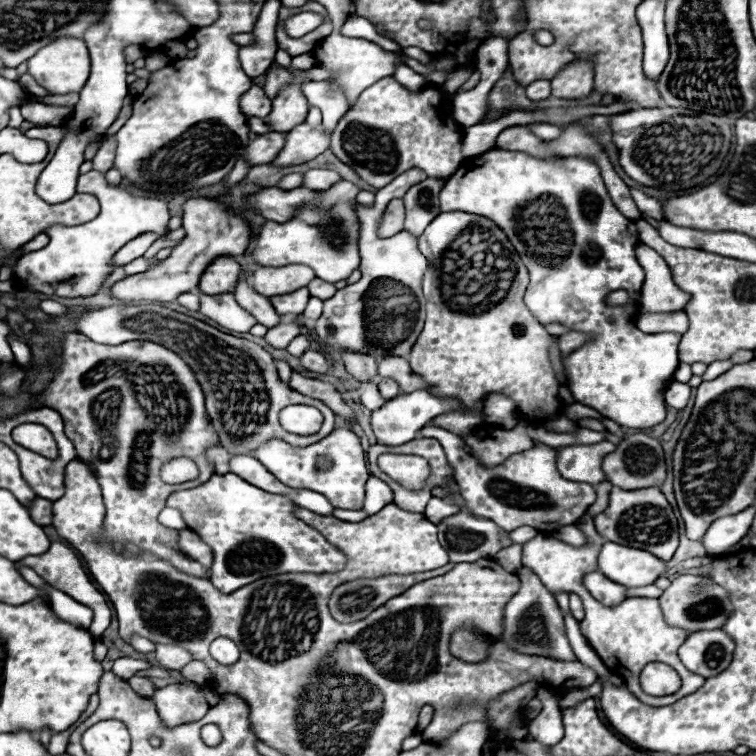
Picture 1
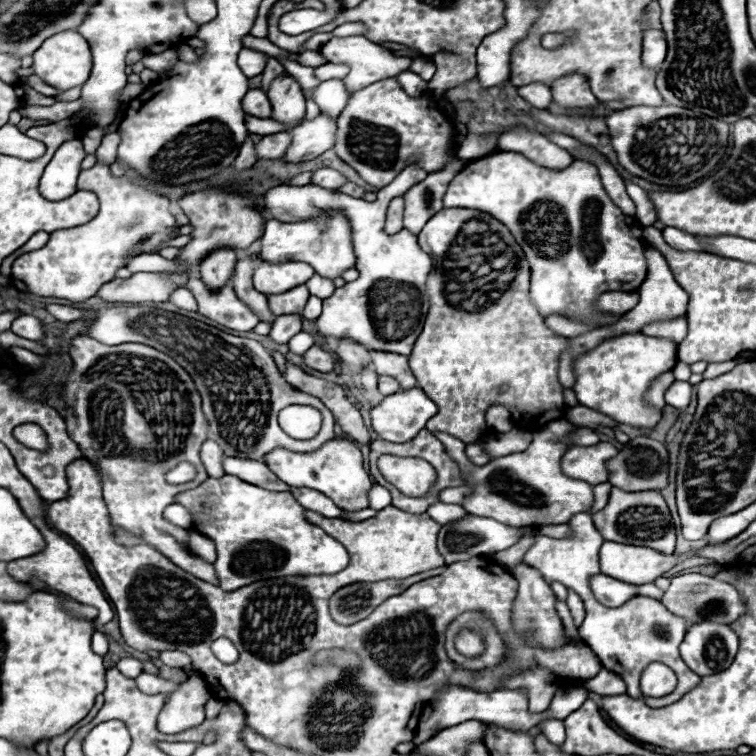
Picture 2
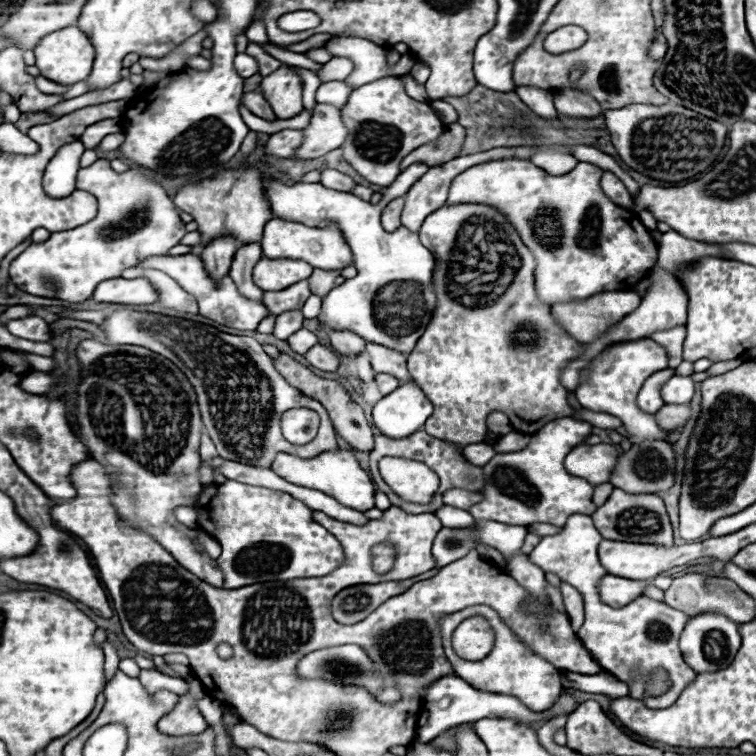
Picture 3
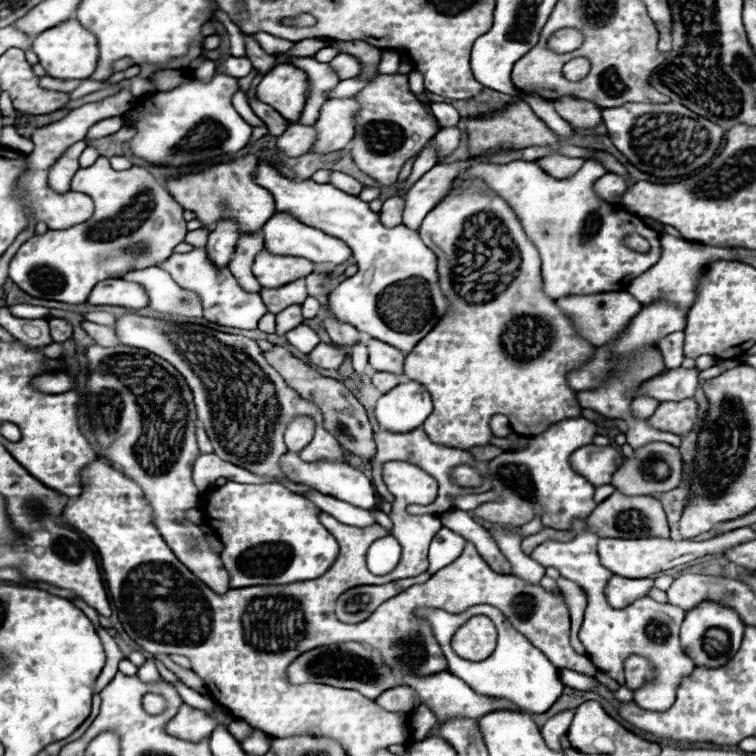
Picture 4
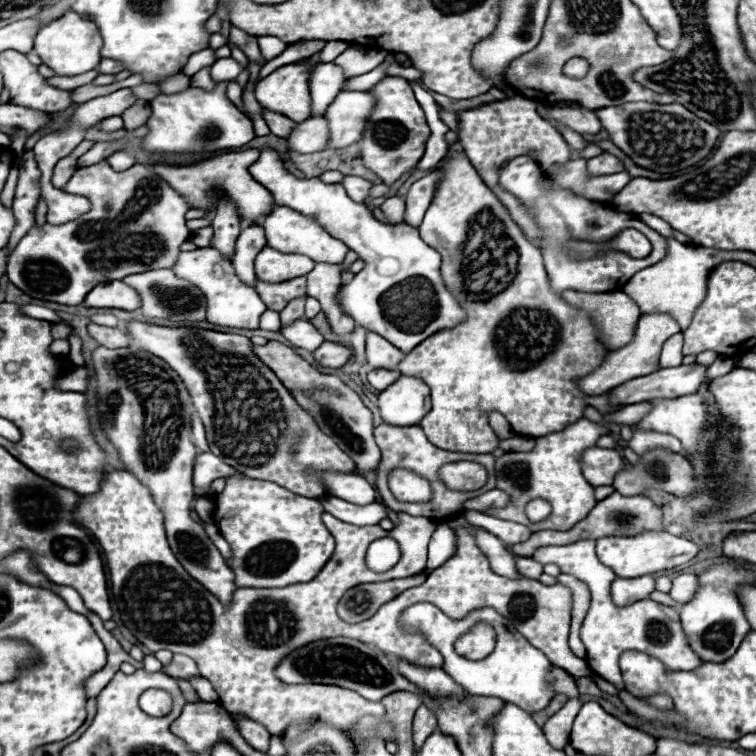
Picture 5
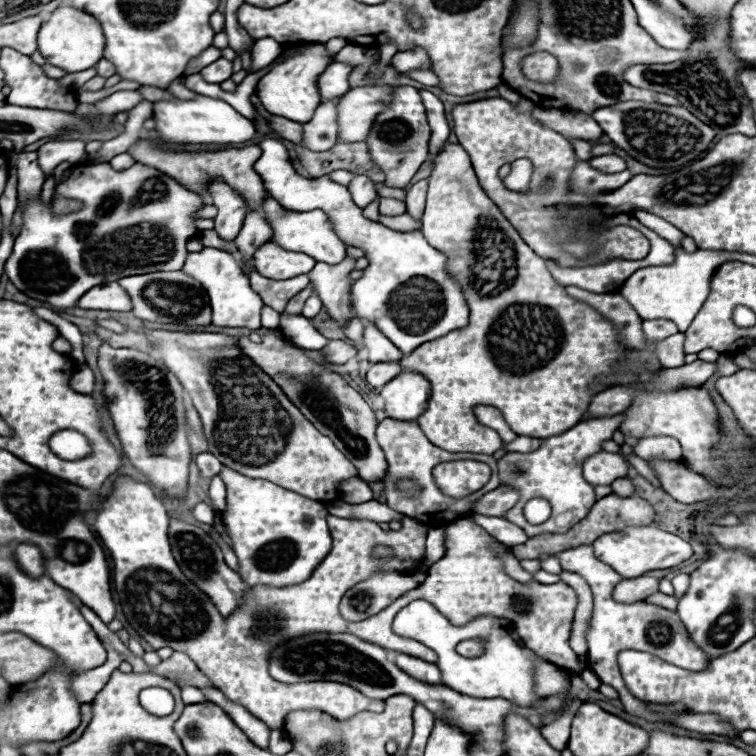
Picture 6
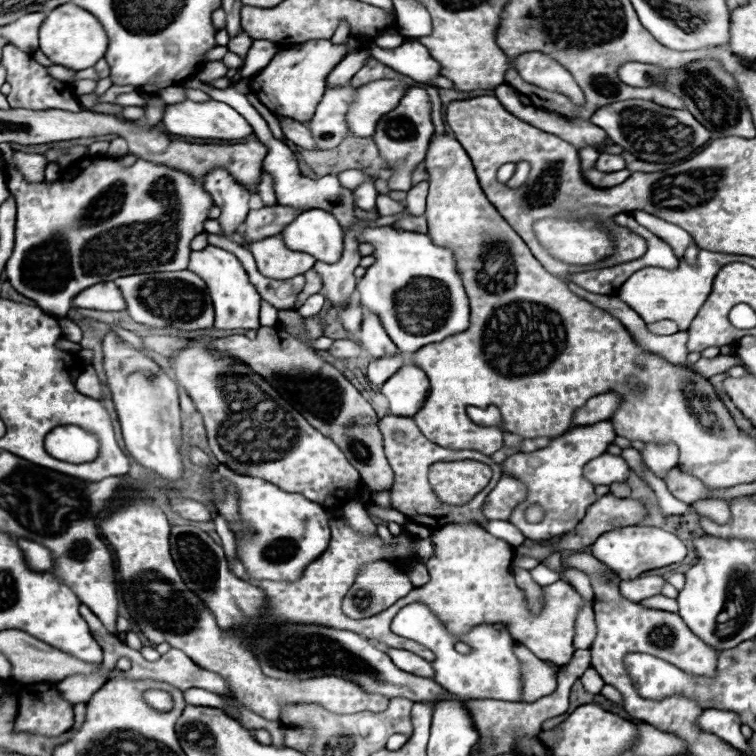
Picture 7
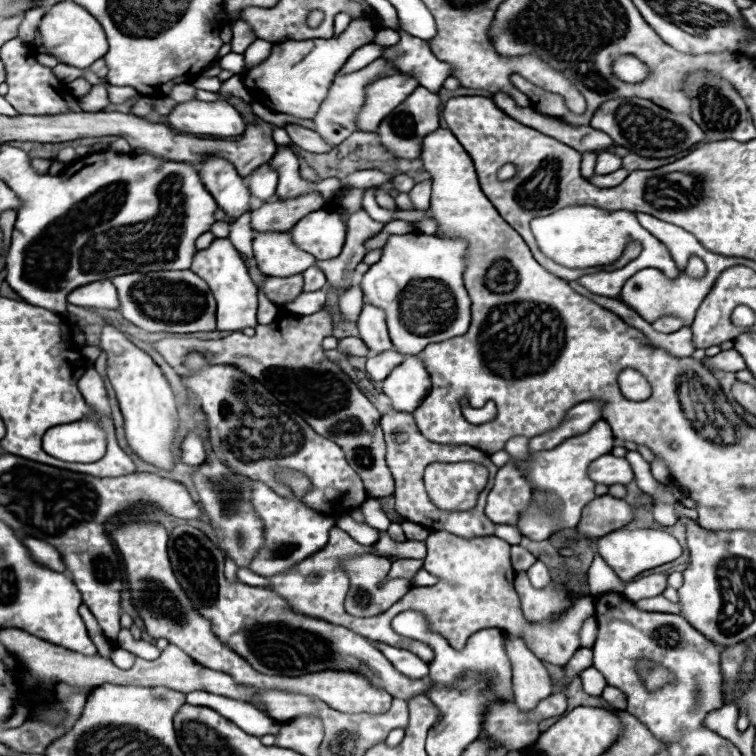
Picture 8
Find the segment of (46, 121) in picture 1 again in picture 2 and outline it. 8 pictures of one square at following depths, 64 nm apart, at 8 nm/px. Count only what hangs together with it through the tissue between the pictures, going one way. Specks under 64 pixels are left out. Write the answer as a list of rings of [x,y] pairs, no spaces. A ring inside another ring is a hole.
[[[56,102],[52,106],[22,106],[19,111],[23,117],[30,120],[48,120],[48,122],[60,122],[70,118],[80,110],[82,102]]]

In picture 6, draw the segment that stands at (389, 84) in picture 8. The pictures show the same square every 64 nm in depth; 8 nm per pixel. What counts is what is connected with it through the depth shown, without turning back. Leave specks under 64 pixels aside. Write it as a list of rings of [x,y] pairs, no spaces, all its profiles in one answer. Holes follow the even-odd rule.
[[[372,84],[350,88],[338,102],[338,142],[362,142],[374,116],[390,102],[392,88],[388,84]]]

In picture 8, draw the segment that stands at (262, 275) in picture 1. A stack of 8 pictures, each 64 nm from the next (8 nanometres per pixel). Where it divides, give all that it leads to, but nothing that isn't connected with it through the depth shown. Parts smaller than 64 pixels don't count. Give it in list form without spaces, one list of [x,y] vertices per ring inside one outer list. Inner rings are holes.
[[[286,232],[256,234],[252,240],[254,260],[262,274],[266,276],[290,276],[302,274],[302,270],[316,264],[316,258],[292,244]]]

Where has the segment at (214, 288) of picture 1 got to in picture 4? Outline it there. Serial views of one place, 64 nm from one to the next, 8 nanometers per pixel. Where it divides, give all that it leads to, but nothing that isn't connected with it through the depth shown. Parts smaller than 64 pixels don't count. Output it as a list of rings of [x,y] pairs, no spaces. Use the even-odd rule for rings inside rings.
[[[230,220],[218,222],[216,230],[210,232],[208,244],[206,244],[210,262],[214,262],[218,268],[226,268],[236,250],[238,238],[240,238],[240,234],[238,234],[238,226],[234,222],[230,222]]]

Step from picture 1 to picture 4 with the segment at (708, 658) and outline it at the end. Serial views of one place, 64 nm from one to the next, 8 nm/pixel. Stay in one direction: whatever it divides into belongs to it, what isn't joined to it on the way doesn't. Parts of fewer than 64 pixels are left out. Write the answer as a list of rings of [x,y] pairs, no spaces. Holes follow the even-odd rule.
[[[702,602],[694,610],[686,612],[686,618],[680,628],[680,644],[684,646],[684,650],[692,658],[692,662],[696,662],[698,668],[700,666],[702,668],[720,668],[720,666],[728,664],[730,658],[738,652],[742,634],[744,634],[744,624],[740,622],[740,618],[734,610],[720,606],[720,604],[712,604],[712,602]],[[710,630],[722,630],[724,636],[714,638],[710,634]]]

